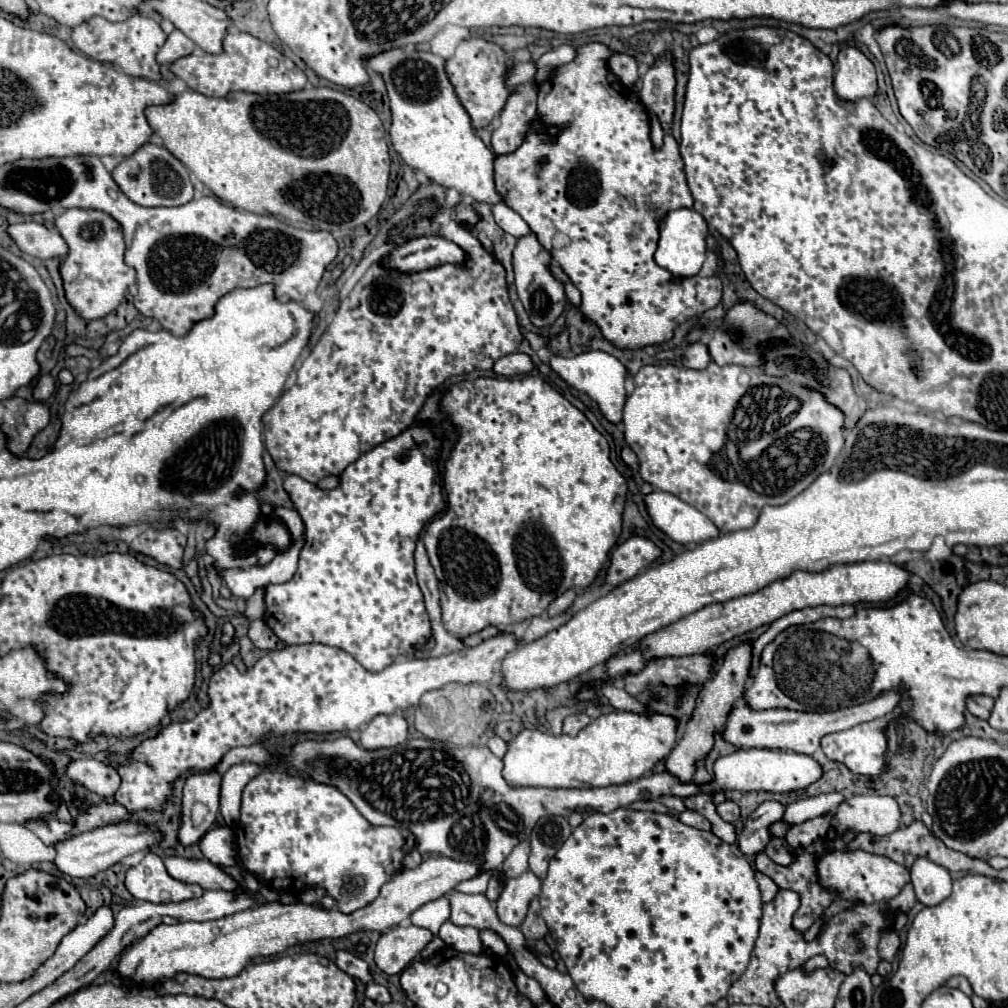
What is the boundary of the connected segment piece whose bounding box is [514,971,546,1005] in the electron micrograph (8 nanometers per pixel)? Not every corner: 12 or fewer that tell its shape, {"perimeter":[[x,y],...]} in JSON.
{"perimeter":[[522,971],[514,975],[518,991],[534,1005],[546,1003],[536,979]]}

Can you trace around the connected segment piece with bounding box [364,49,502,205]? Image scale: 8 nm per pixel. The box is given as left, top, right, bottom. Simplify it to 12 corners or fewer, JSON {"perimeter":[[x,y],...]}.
{"perimeter":[[364,59],[388,89],[390,141],[412,169],[474,201],[502,201],[494,153],[446,61]]}

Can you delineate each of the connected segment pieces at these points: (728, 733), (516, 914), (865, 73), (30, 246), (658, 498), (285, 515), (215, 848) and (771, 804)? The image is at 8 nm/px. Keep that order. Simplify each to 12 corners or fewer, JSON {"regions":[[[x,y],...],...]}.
{"regions":[[[902,689],[836,711],[736,705],[724,739],[736,747],[814,755],[820,739],[880,719]],[[532,871],[506,879],[496,901],[500,921],[518,927],[540,895]],[[854,45],[838,53],[834,91],[846,101],[876,93],[872,61]],[[40,223],[10,225],[20,251],[38,259],[64,259],[62,235]],[[670,493],[644,501],[654,525],[678,543],[720,535],[706,515]],[[278,507],[274,515],[288,527],[294,541],[304,539],[298,511]],[[226,825],[200,839],[200,851],[214,865],[238,865],[235,836]],[[766,801],[744,823],[738,847],[744,855],[764,851],[770,825],[784,805]]]}

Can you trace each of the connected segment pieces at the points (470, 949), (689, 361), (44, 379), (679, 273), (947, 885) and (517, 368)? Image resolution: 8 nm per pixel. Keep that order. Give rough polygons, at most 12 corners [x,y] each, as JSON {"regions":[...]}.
{"regions":[[[452,921],[440,927],[440,939],[460,953],[482,955],[483,945],[474,927]],[[706,345],[686,347],[682,365],[702,371],[710,363]],[[40,375],[34,385],[34,397],[46,401],[56,391],[52,375]],[[694,209],[660,223],[656,263],[674,279],[696,275],[708,225]],[[922,857],[912,875],[916,899],[936,907],[950,897],[952,877]],[[524,353],[498,359],[492,367],[496,375],[514,377],[534,369]]]}

